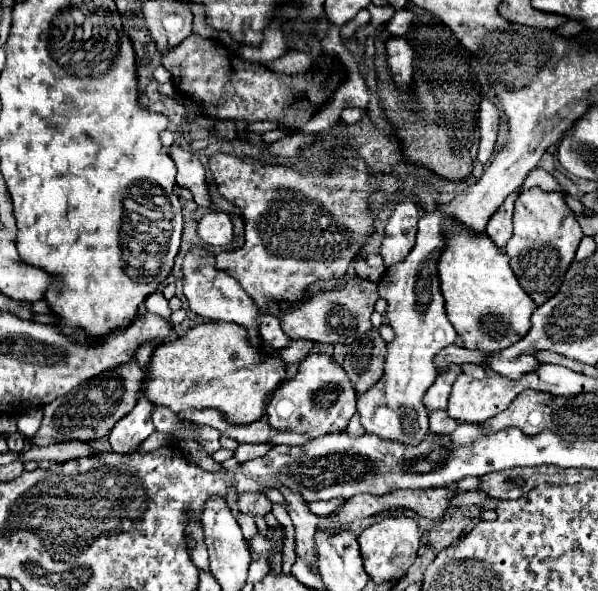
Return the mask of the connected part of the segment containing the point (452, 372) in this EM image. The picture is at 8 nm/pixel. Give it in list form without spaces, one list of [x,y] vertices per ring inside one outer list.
[[[450,364],[446,372],[440,372],[436,382],[430,386],[430,390],[424,396],[424,404],[428,406],[428,412],[432,410],[440,410],[446,408],[448,404],[448,394],[452,390],[452,382],[462,374],[462,366],[460,364]]]

